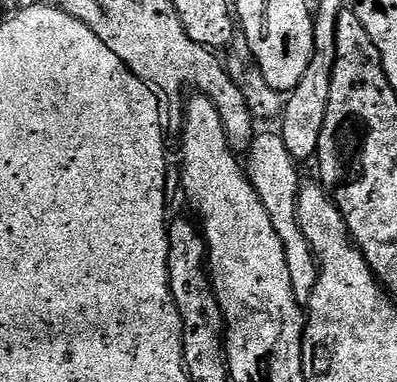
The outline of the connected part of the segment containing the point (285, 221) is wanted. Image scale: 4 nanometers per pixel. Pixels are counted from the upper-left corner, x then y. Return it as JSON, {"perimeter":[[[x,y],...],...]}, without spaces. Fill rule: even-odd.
{"perimeter":[[[254,133],[253,141],[247,147],[249,162],[244,163],[249,183],[259,192],[259,200],[263,200],[263,208],[267,208],[267,216],[271,216],[271,224],[275,224],[275,232],[279,232],[279,240],[283,240],[283,252],[287,252],[287,269],[291,271],[291,288],[295,288],[297,301],[305,304],[315,292],[317,283],[317,260],[313,256],[313,249],[303,236],[303,228],[299,224],[297,215],[297,194],[301,191],[303,179],[297,171],[298,159],[287,152],[287,144],[283,144],[280,133]]]}

